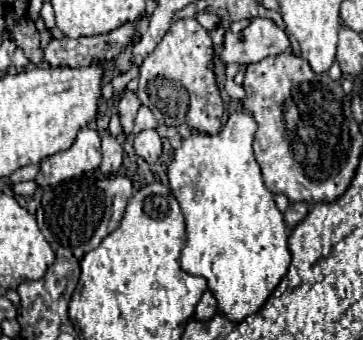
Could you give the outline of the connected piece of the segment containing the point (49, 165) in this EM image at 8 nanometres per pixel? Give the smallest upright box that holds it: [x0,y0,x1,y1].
[36,127,102,187]

